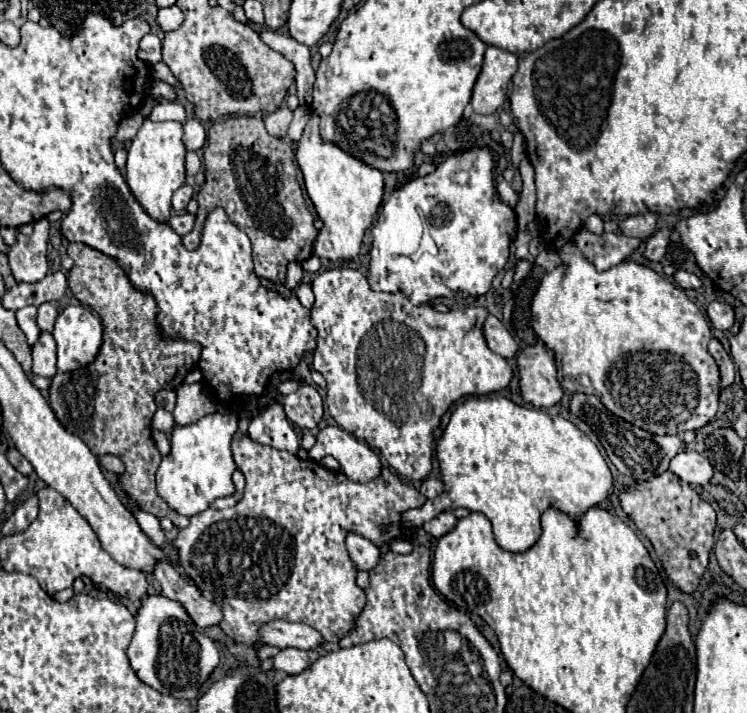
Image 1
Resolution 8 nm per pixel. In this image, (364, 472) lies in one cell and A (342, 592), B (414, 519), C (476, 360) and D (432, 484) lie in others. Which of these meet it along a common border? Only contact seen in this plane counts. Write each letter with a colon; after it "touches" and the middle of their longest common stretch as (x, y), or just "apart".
A: touches (359, 481)
B: apart
C: touches (357, 438)
D: apart

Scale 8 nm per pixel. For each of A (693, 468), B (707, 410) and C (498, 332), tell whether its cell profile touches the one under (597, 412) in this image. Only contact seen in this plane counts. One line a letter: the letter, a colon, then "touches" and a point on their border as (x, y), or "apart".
A: touches (672, 458)
B: touches (623, 418)
C: apart

